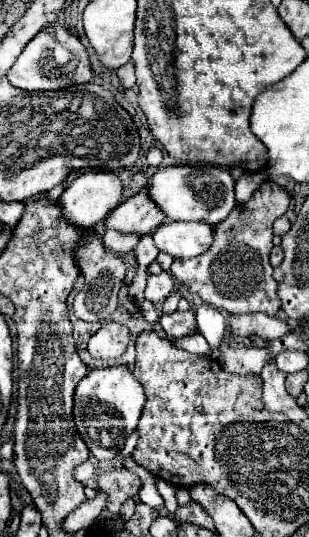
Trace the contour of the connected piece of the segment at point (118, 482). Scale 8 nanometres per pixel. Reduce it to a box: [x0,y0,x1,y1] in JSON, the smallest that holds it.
[95,468,141,514]

